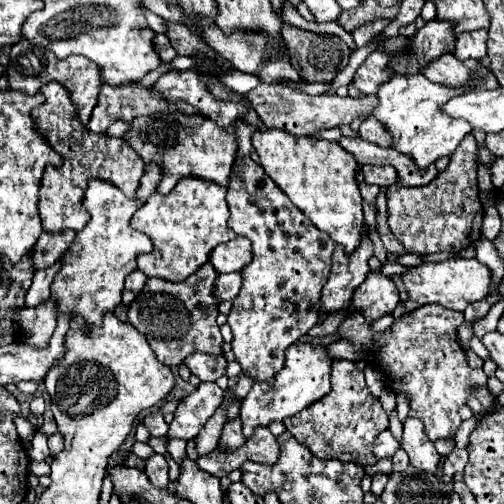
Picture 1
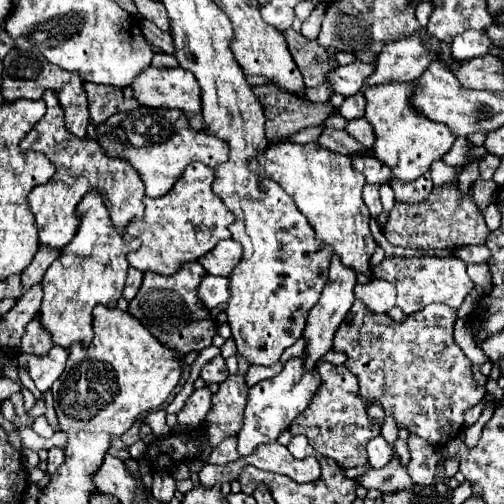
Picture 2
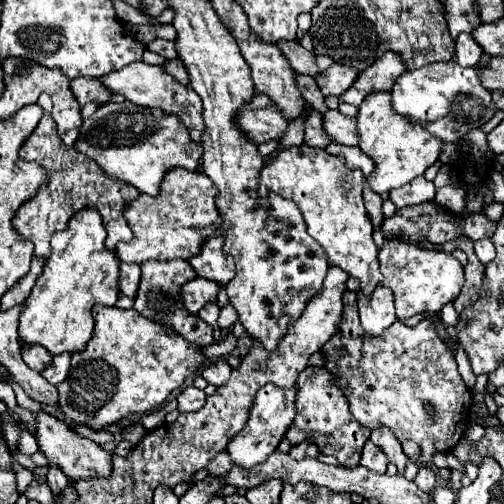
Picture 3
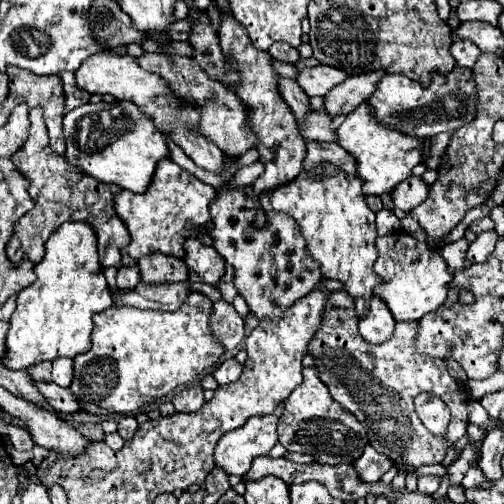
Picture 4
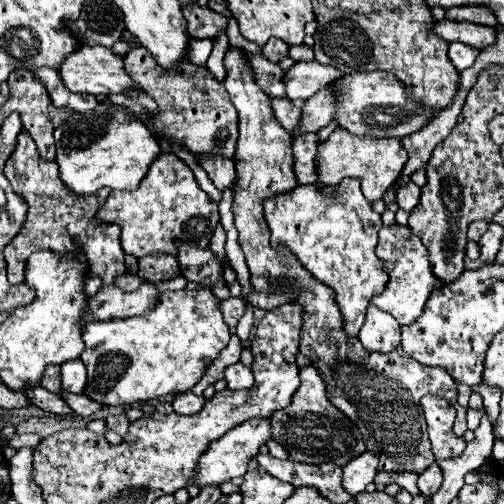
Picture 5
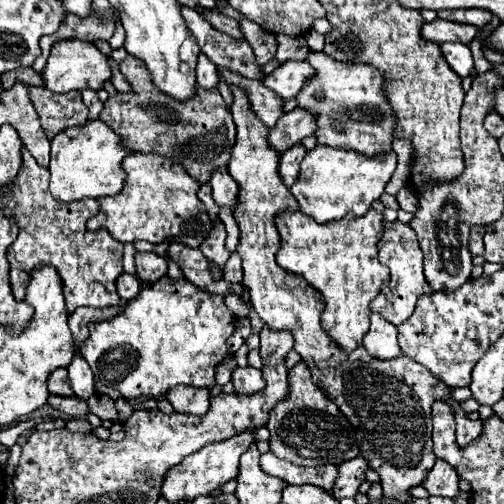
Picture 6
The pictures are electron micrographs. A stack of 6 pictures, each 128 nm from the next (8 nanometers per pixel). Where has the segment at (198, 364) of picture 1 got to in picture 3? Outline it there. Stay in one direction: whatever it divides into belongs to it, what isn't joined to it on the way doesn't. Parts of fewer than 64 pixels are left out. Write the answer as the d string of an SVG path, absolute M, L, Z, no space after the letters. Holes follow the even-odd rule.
M220 358L220 360L212 362L208 368L204 368L202 376L206 378L206 382L208 382L208 384L222 386L222 384L224 384L224 382L230 378L230 372L232 372L230 364L228 364L224 358Z

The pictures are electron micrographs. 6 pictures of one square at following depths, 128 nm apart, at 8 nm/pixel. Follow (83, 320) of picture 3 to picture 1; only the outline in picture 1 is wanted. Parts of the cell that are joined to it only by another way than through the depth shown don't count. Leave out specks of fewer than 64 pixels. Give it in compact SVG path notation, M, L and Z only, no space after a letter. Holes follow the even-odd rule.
M148 164L140 178L140 188L134 198L126 198L120 188L108 180L90 180L84 196L84 208L92 214L84 230L76 232L76 242L64 254L64 266L52 282L52 298L58 300L58 312L80 314L91 325L100 326L106 312L114 312L122 300L124 278L136 270L136 256L152 252L152 240L144 232L130 228L134 212L156 192L162 178L158 164Z

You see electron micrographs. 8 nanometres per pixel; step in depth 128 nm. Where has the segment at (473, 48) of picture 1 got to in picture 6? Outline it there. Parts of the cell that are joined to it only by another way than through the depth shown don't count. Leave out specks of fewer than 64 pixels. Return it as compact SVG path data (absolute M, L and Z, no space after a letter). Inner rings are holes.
M446 42L440 48L442 48L442 54L444 54L446 62L450 64L450 68L460 78L466 78L470 74L470 70L474 68L474 60L472 60L470 48L466 44L460 44L460 42Z

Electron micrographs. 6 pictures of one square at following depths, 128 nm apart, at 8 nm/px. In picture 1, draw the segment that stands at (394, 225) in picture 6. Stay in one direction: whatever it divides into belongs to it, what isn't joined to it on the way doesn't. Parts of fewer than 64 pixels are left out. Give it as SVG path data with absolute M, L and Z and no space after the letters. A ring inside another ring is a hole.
M452 258L446 262L428 262L420 264L416 268L408 268L408 272L402 274L402 280L408 288L408 302L398 304L394 310L394 318L400 318L404 312L416 310L424 304L440 304L444 308L452 308L458 312L464 312L468 304L478 302L488 296L490 292L490 270L480 264L476 258Z

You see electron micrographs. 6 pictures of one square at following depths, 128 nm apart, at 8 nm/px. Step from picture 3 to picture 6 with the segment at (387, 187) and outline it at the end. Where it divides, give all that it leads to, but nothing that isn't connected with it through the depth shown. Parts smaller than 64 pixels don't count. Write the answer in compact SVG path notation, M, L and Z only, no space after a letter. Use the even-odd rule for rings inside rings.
M318 144L302 160L298 182L290 188L290 192L296 196L300 210L320 224L340 220L342 216L346 216L346 212L356 212L358 216L362 216L368 212L370 204L382 196L384 186L396 170L396 162L398 158L394 150L382 152L378 158L368 158L348 148L330 148Z

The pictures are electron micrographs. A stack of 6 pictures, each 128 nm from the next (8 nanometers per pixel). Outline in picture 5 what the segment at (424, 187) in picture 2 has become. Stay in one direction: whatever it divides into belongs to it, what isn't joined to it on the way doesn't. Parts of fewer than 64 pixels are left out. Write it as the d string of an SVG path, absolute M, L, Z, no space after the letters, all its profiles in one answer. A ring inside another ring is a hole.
M412 180L406 182L400 190L398 190L398 206L406 212L412 212L416 208L420 200L420 186L416 186Z

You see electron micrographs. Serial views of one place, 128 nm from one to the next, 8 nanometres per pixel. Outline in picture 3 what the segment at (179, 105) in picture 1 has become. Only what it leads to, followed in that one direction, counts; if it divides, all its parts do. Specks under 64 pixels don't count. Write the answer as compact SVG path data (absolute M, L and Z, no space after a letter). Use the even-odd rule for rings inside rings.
M80 78L80 80L72 80L72 92L76 94L76 98L80 100L80 104L88 104L88 102L96 102L98 106L104 106L112 100L112 90L104 90L104 84L100 84L98 80L92 78Z

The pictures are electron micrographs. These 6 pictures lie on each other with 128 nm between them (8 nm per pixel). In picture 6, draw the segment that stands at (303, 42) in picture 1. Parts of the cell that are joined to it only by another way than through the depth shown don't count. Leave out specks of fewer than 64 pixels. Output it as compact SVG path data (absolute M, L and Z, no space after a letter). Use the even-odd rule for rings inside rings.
M246 18L238 20L238 24L240 24L240 30L244 32L246 42L252 46L258 64L264 66L266 62L274 60L274 54L276 54L276 48L278 48L276 36L270 34L270 32L264 32L262 28L258 28L258 24L254 24Z

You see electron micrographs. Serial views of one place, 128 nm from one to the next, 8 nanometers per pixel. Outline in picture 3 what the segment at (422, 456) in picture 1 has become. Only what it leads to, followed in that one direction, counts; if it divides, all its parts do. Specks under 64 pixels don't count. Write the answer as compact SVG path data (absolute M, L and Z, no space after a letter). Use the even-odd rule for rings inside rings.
M422 466L422 468L418 470L414 482L416 482L416 486L418 486L420 490L424 490L424 492L432 492L432 490L434 490L434 484L436 484L436 474L434 474L430 468Z

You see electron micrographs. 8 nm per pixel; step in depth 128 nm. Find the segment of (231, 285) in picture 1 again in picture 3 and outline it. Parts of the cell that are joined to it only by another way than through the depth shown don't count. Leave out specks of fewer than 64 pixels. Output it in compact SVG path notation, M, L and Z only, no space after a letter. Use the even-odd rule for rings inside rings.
M194 278L182 286L184 306L188 312L198 314L206 304L218 300L218 292L220 292L220 286L216 282L204 280L204 278Z

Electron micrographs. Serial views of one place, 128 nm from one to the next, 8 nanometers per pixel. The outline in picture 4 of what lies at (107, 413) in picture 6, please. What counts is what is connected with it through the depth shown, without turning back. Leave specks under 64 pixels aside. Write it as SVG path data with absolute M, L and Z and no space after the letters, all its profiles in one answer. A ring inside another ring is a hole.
M34 382L36 388L40 388L40 394L46 398L46 402L62 414L70 414L70 412L78 412L78 402L72 398L72 392L68 388L60 388L58 384L50 382L50 384L40 384Z

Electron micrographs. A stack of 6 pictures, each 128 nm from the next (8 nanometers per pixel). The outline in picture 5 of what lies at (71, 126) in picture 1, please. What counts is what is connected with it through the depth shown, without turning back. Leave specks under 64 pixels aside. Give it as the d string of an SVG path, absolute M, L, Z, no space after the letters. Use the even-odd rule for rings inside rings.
M22 130L18 134L18 144L10 160L6 162L6 178L10 180L16 194L20 194L28 202L28 218L22 226L22 230L14 236L14 240L4 248L4 260L8 264L8 280L10 284L22 284L24 282L24 264L26 256L34 254L36 250L50 248L54 252L66 254L76 252L74 240L82 246L90 274L86 276L86 294L94 296L98 288L102 286L102 280L106 284L114 284L114 278L126 272L124 266L124 252L120 246L120 226L118 224L104 224L96 218L96 212L100 208L98 196L72 196L68 188L64 188L56 162L44 160L36 148L36 142L32 136Z

